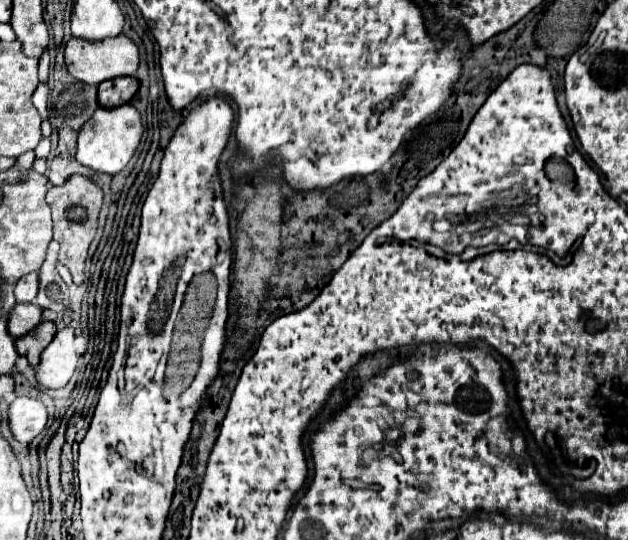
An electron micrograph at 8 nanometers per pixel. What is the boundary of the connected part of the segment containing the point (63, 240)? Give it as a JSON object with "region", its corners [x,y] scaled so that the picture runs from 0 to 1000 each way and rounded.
{"region":[[[115,324],[102,343],[76,350],[73,372],[83,383],[86,443],[96,450],[96,487],[111,498],[118,524],[127,528],[134,520],[134,483],[140,476],[140,457],[156,428],[156,394],[166,372],[166,354],[140,328]]]}

